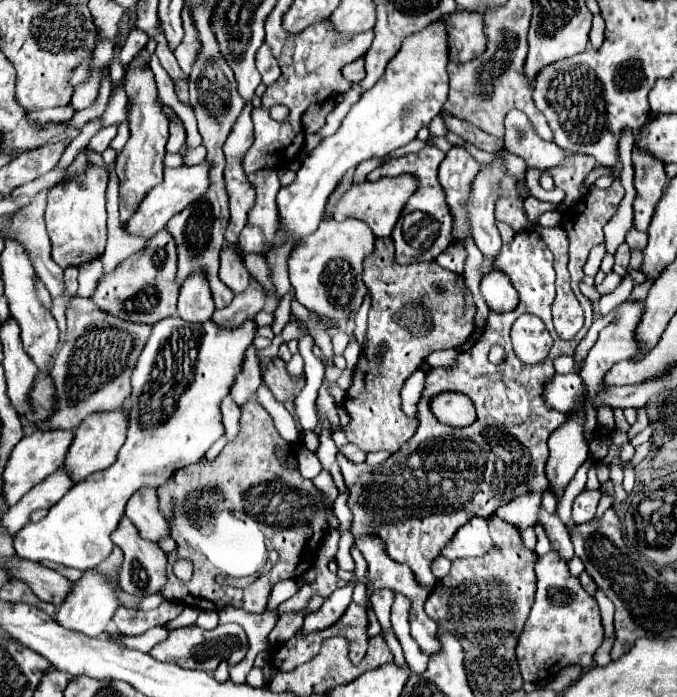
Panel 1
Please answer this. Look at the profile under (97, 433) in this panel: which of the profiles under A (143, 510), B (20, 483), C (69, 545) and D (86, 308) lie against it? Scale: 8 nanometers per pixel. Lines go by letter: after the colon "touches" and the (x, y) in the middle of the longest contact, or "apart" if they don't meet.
A: apart
B: touches (68, 448)
C: touches (118, 450)
D: touches (98, 412)

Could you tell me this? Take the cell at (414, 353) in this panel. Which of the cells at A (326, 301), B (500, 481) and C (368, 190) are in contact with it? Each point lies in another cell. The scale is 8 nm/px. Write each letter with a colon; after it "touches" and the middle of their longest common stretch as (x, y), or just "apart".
A: touches (363, 266)
B: touches (409, 439)
C: touches (383, 236)

